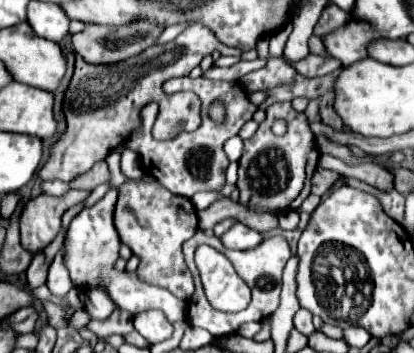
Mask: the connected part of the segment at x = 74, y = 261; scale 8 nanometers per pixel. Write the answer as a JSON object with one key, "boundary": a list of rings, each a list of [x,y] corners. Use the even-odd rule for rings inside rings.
{"boundary":[[[117,189],[109,191],[93,207],[85,207],[71,221],[71,227],[69,227],[67,237],[65,237],[63,263],[67,265],[67,271],[71,275],[73,287],[75,289],[85,289],[87,287],[89,291],[91,289],[103,289],[109,295],[109,299],[119,309],[131,313],[133,317],[139,315],[141,311],[161,309],[171,323],[183,321],[185,319],[185,311],[187,311],[187,303],[185,301],[173,297],[163,287],[153,287],[151,283],[145,283],[143,279],[139,279],[139,275],[135,275],[135,271],[117,271],[115,269],[115,261],[119,259],[119,247],[121,247],[117,229],[113,225],[115,201],[117,201]]]}

